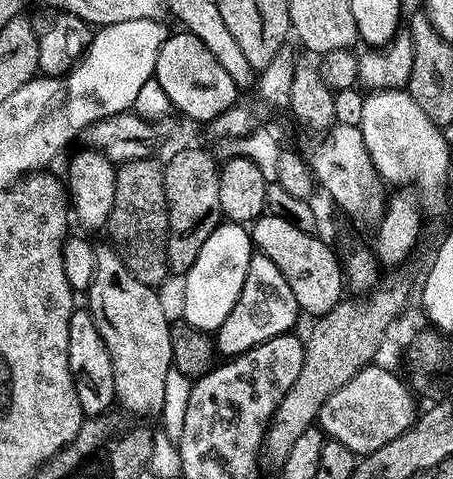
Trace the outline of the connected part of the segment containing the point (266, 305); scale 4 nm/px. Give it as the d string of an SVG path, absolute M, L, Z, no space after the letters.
M253 253L246 268L246 280L242 280L242 292L238 292L238 300L234 308L230 308L230 316L226 316L224 323L214 331L217 355L244 354L266 340L274 340L274 336L291 334L297 329L296 321L299 318L302 318L300 305L298 300L294 300L294 291L291 290L286 276L282 276L278 264L274 264L270 256Z

